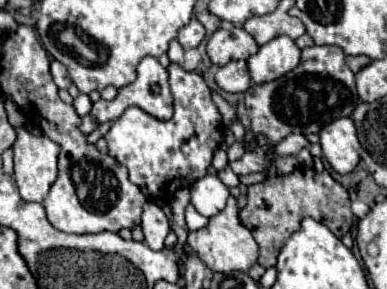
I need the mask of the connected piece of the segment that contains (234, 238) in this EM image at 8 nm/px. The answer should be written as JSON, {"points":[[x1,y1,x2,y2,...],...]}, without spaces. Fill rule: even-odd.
{"points":[[231,195,227,200,227,207,221,213,217,213,215,217,211,217,207,227,203,227,199,231,189,231,187,243,193,251,197,251,201,255,201,261,211,271,219,271,219,273,247,271,257,261,257,243,255,243,251,231,241,223,237,201]]}

